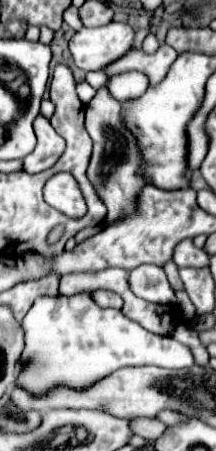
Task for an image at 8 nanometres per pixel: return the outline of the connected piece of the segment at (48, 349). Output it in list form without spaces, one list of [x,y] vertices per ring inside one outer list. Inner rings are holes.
[[[76,293],[74,297],[38,297],[22,319],[22,329],[26,343],[22,357],[30,357],[30,365],[18,373],[16,385],[22,385],[28,393],[48,393],[48,389],[58,385],[68,385],[68,389],[88,389],[94,381],[130,365],[156,365],[166,369],[186,369],[194,365],[194,357],[186,345],[174,341],[172,337],[158,337],[156,333],[146,331],[142,325],[124,317],[118,309],[100,307],[92,299],[92,293]]]

